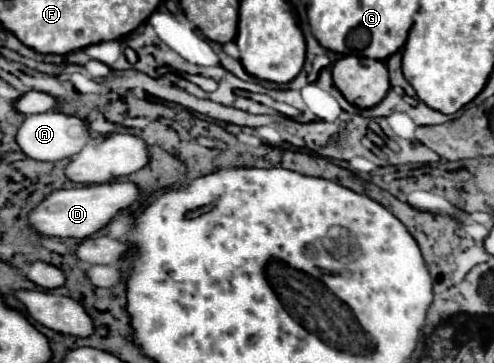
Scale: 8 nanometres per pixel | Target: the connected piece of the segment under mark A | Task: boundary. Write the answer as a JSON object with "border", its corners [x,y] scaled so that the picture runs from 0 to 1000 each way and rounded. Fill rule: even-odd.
{"border":[[[101,303],[101,309],[53,320],[53,331],[45,336],[32,369],[32,391],[45,408],[45,419],[69,441],[121,446],[130,435],[146,435],[150,424],[158,424],[158,413],[166,413],[166,402],[182,391],[182,369],[170,331],[162,331],[158,320],[138,320],[130,309]]]}

